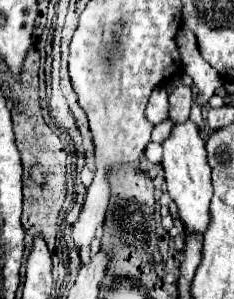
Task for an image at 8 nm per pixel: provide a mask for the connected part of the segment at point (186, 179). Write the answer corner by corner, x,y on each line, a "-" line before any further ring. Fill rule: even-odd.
187,120
183,124
175,124
169,138
163,140
163,170
167,180
167,192
179,208
181,222
189,232
205,232
209,224
209,202
213,196
211,186
211,166
207,162
205,140
201,138
201,130
195,122

